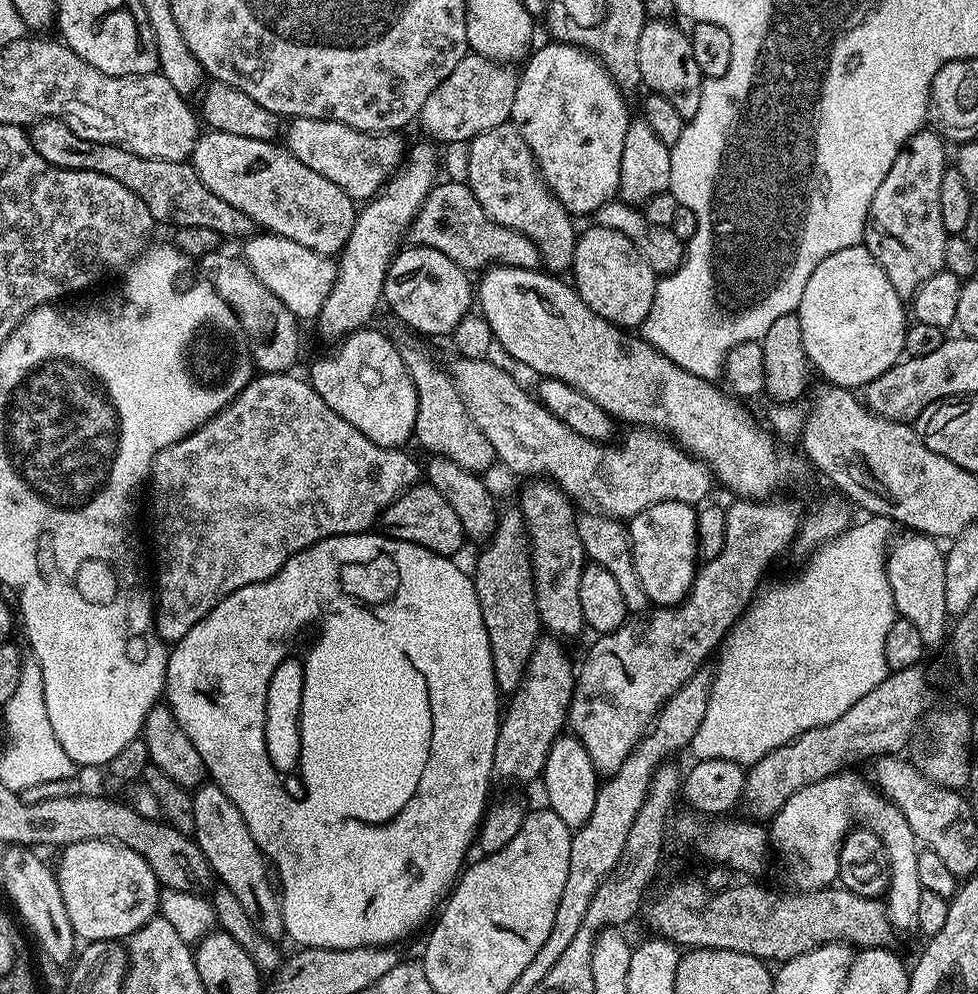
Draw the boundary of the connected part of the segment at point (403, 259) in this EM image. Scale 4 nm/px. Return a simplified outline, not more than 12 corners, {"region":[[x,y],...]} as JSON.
{"region":[[401,247],[383,303],[413,333],[447,337],[473,307],[469,273]]}

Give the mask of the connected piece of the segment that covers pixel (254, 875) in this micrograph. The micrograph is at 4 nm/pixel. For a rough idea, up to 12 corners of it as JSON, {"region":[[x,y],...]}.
{"region":[[218,784],[192,792],[194,839],[255,931],[285,935],[264,853]]}

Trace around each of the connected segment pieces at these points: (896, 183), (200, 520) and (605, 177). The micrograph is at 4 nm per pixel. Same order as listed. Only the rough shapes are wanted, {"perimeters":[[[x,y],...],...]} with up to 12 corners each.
{"perimeters":[[[914,133],[870,202],[864,247],[901,298],[945,271],[950,152]],[[307,379],[247,381],[146,475],[154,632],[421,479]],[[542,45],[511,123],[564,209],[617,199],[625,93],[598,56]]]}

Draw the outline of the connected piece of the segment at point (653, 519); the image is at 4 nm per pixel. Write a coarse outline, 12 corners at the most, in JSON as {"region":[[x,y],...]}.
{"region":[[664,502],[627,521],[649,601],[675,606],[696,578],[696,512]]}

